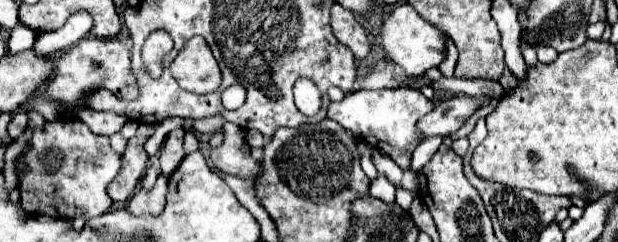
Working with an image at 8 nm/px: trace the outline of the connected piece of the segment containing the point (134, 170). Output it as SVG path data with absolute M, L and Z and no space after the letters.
M142 124L134 138L128 140L126 152L122 154L122 166L116 178L108 184L108 196L114 202L126 202L134 196L134 188L140 184L146 168L150 166L150 158L144 150L146 138L152 134L152 128Z

